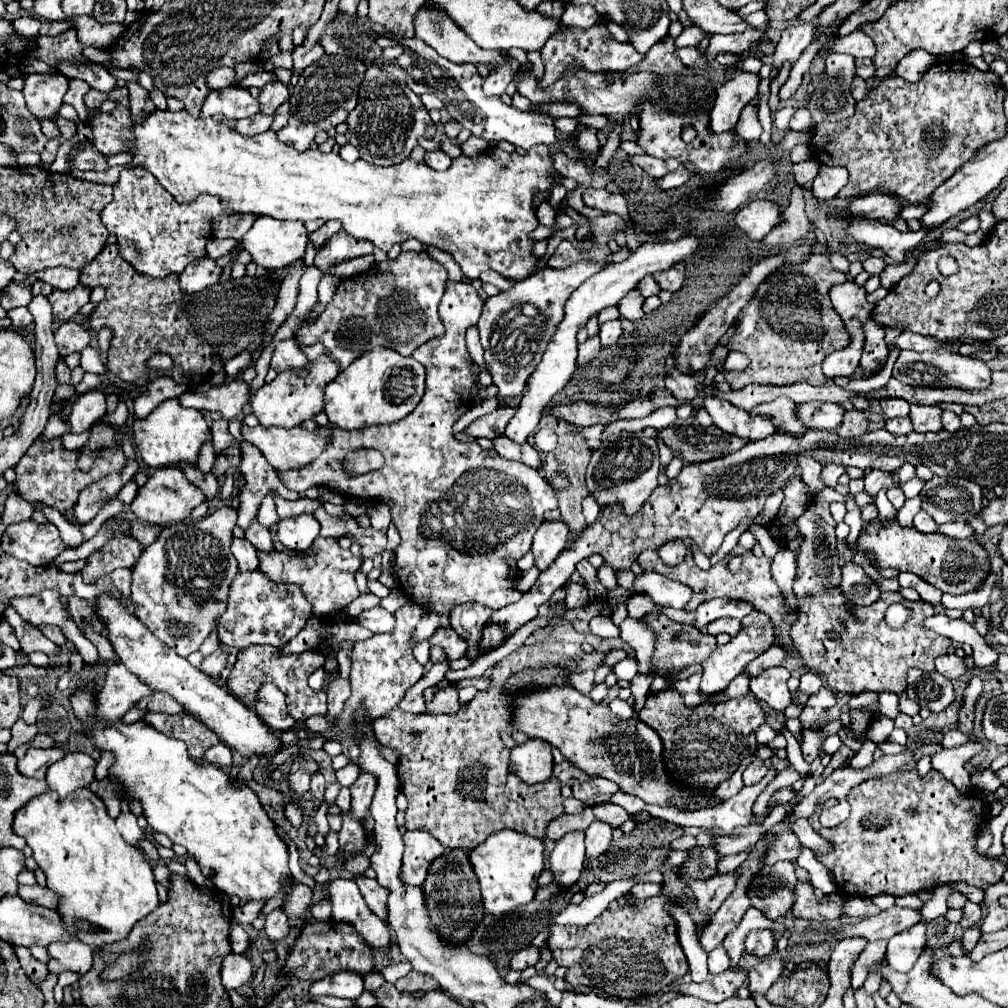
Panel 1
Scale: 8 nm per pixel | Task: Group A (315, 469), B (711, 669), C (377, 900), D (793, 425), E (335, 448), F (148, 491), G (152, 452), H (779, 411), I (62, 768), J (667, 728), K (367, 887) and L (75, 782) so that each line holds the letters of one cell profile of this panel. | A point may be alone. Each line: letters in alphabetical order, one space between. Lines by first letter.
A E
B
C K
D H
F
G
I L
J

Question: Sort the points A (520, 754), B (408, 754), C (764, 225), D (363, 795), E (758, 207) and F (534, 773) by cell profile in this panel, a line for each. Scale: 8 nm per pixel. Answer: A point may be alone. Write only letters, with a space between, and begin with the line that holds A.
A F
B
C E
D

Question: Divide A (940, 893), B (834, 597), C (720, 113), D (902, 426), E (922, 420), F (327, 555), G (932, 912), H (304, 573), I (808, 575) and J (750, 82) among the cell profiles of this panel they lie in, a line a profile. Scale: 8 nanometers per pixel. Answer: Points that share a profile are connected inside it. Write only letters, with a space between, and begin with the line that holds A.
A G
B I
C J
D
E
F H

